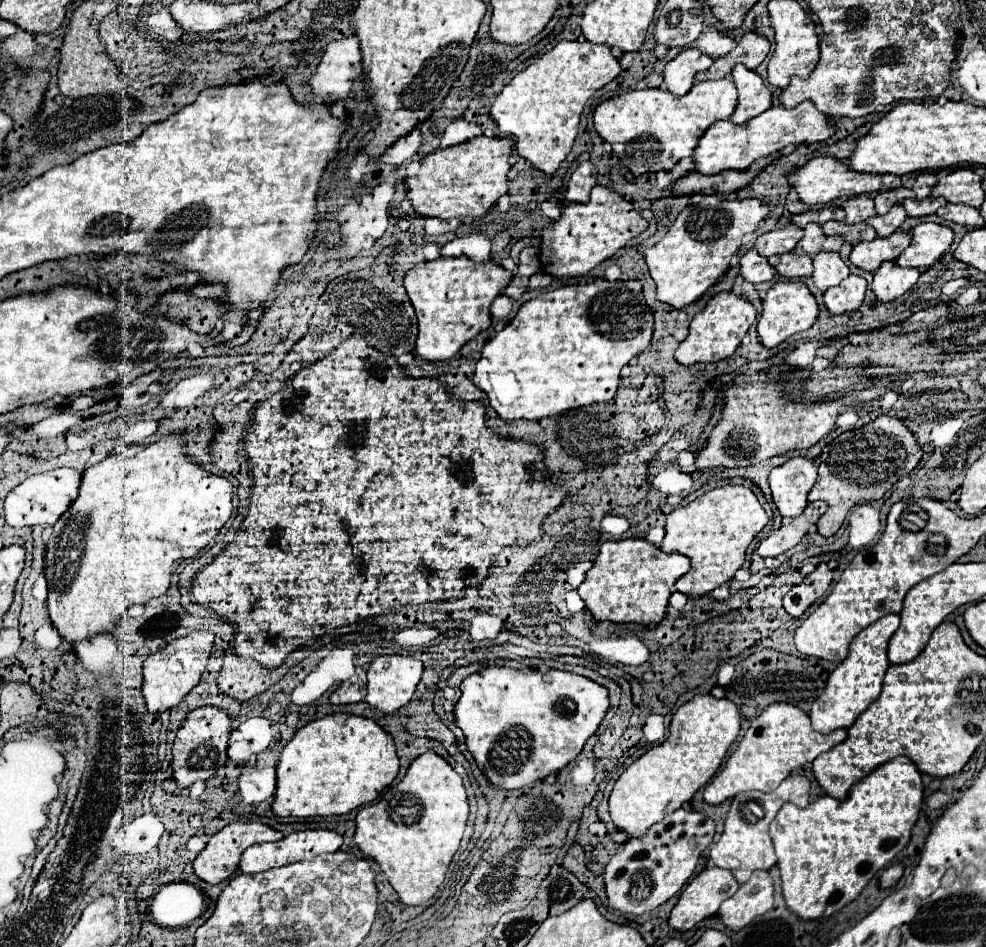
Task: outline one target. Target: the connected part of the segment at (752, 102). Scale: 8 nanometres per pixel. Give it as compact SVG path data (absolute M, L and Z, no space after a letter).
M736 65L732 69L732 79L738 87L738 105L730 117L732 123L746 123L770 109L772 95L756 71L746 69L744 65Z

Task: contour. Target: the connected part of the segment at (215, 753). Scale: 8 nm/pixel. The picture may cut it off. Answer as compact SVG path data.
M200 707L188 713L182 721L172 747L172 771L178 787L190 787L196 781L206 781L226 761L226 741L230 733L230 717L218 707Z

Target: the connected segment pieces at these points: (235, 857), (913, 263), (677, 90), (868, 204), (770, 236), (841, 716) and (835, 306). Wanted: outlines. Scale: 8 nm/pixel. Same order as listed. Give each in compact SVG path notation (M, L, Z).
M234 821L230 825L226 825L224 829L220 829L216 835L210 837L208 845L204 847L204 851L194 859L194 873L206 881L206 883L220 883L224 879L228 879L238 863L240 863L240 855L256 843L264 843L264 841L280 841L284 835L280 831L274 831L272 827L264 825L264 823L244 823L244 821Z
M918 223L912 229L912 241L896 259L900 267L916 267L926 271L932 267L944 251L950 249L952 243L952 229L938 223Z
M684 49L664 67L666 89L674 95L686 95L694 85L694 75L706 71L712 65L712 59L698 49Z
M858 195L858 197L852 197L852 199L844 201L842 203L842 209L846 211L844 223L848 223L848 225L866 221L868 217L874 217L876 215L874 201L870 197L866 197L866 195Z
M788 223L782 229L768 231L756 239L756 251L764 257L776 255L776 253L788 253L796 247L796 243L802 239L802 229L794 223Z
M884 615L866 629L862 629L850 643L850 653L848 657L830 673L826 687L822 695L812 703L810 719L812 727L818 733L832 733L834 729L848 729L862 711L868 709L868 705L880 695L882 691L882 681L888 669L888 657L886 657L886 647L888 639L894 635L894 631L900 625L898 615Z
M848 275L840 285L828 287L824 291L824 305L832 315L840 315L846 311L856 311L866 293L866 279L860 275Z

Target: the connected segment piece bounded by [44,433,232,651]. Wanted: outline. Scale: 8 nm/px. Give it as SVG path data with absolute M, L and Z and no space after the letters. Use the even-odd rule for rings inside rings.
M170 433L132 457L110 453L106 459L88 467L82 475L76 501L52 527L44 567L48 579L46 605L52 625L70 645L70 651L84 639L112 633L130 605L148 603L164 595L180 561L196 557L230 519L232 483L192 461L192 457L184 453L184 443L184 433Z

